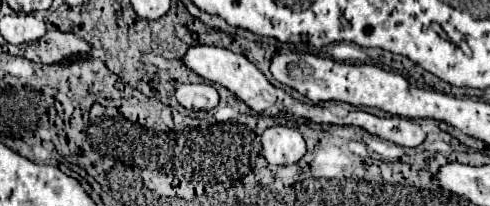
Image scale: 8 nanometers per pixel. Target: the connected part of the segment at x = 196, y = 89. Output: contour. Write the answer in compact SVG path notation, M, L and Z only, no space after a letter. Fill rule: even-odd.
M179 84L175 98L189 110L211 110L219 104L219 94L211 84Z

